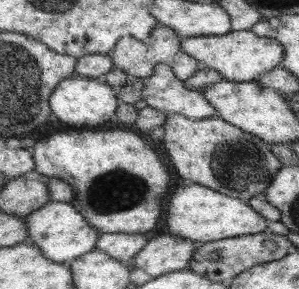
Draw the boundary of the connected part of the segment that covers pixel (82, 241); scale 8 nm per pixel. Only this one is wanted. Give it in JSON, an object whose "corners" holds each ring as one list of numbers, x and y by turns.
{"corners":[[48,201,42,208,24,217,24,221,28,233,26,242,38,246,44,257,55,263,68,264,83,254,94,251,100,236,100,233,82,218,82,213,69,202]]}

